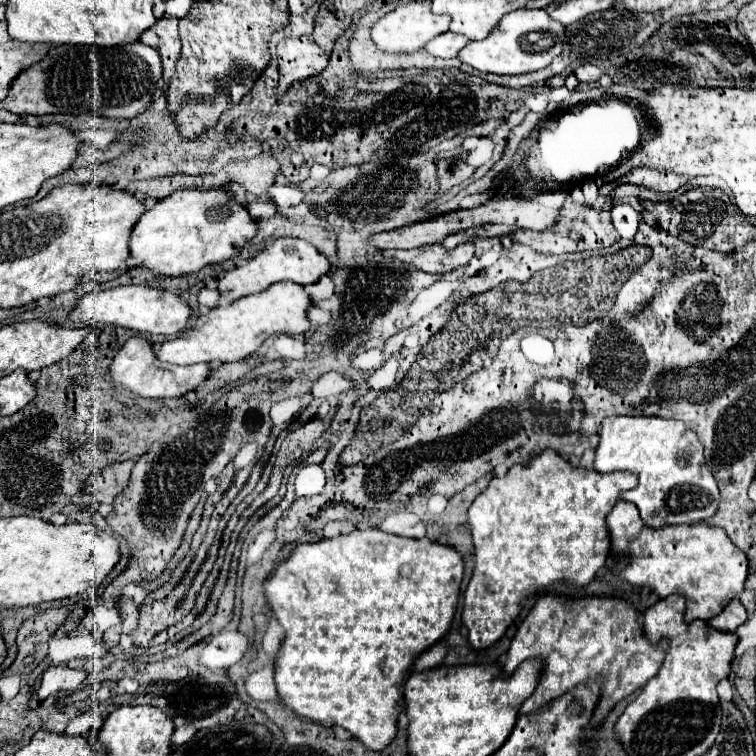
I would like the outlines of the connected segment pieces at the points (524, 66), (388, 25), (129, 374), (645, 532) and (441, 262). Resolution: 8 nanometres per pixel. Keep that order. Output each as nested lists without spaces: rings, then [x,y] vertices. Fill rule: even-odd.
[[[544,9],[512,11],[500,19],[496,29],[486,39],[470,41],[458,53],[458,59],[478,69],[480,73],[522,75],[548,67],[552,59],[562,53],[562,39],[564,39],[564,27],[558,21],[552,21]]]
[[[408,3],[400,5],[388,15],[384,15],[370,31],[370,37],[374,45],[384,53],[414,53],[422,49],[432,37],[448,31],[448,17],[444,15],[432,15],[428,9],[428,3]]]
[[[130,337],[124,343],[124,347],[112,357],[110,381],[146,399],[166,399],[166,397],[182,397],[188,391],[192,391],[198,383],[206,379],[208,371],[210,369],[204,363],[192,365],[192,367],[172,367],[172,369],[166,365],[160,365],[152,353],[152,345],[144,337]],[[174,373],[178,373],[180,379],[174,379]]]
[[[618,501],[606,517],[610,531],[610,571],[632,587],[650,587],[660,599],[682,593],[686,595],[684,621],[716,617],[724,605],[744,589],[748,577],[746,555],[726,537],[718,527],[672,525],[660,529],[648,529],[638,517],[638,509],[632,503]]]
[[[464,243],[452,251],[444,251],[440,245],[424,245],[408,251],[384,251],[386,259],[398,259],[406,265],[414,265],[426,273],[448,273],[464,267],[474,257],[474,245]]]

